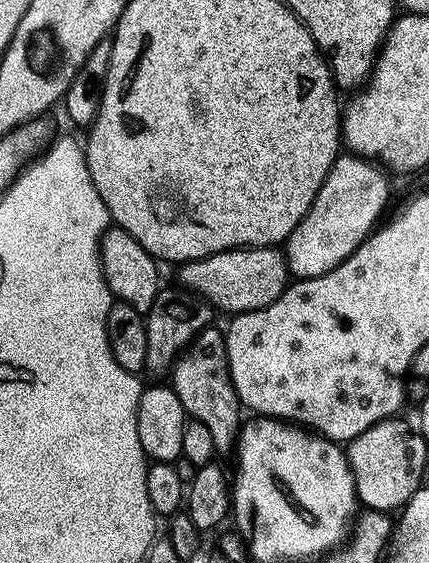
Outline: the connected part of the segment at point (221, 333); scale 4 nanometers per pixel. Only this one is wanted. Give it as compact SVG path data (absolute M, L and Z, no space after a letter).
M216 328L202 330L177 357L176 364L170 370L170 384L178 395L185 414L191 420L206 423L206 427L210 427L217 454L223 455L233 452L236 438L242 428L242 406L228 370L226 333L223 328Z

